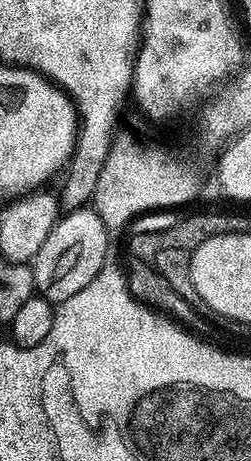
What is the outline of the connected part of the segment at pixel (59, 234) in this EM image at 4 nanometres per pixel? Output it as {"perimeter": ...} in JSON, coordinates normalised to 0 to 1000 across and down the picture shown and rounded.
{"perimeter":[[[335,447],[239,466],[211,499],[195,499],[195,516],[179,516],[179,534],[163,534],[131,566],[151,640],[231,655],[291,646],[307,629],[355,620],[355,612],[371,612],[378,597],[430,570],[426,512],[434,499],[375,449]]]}

